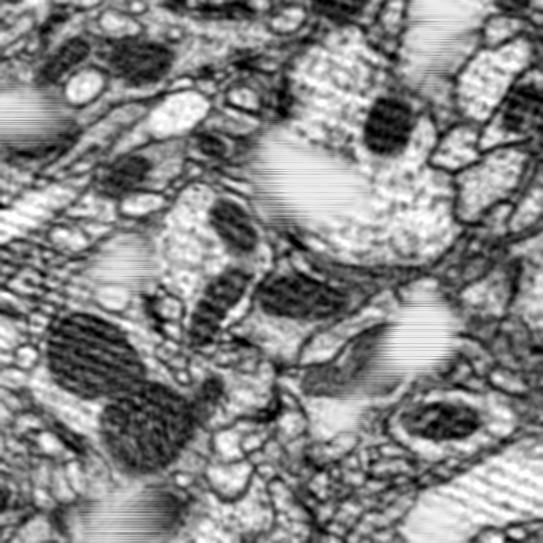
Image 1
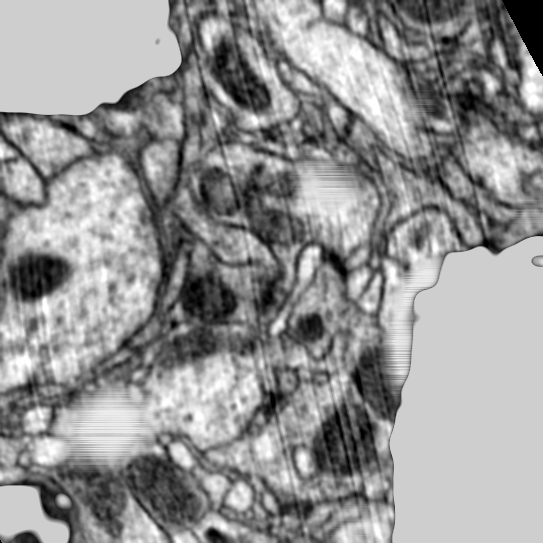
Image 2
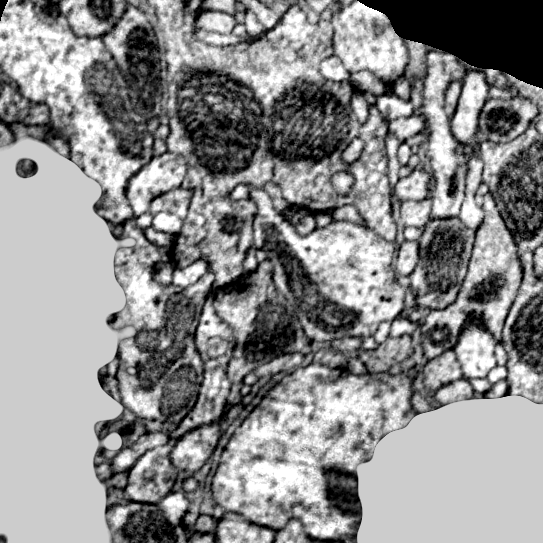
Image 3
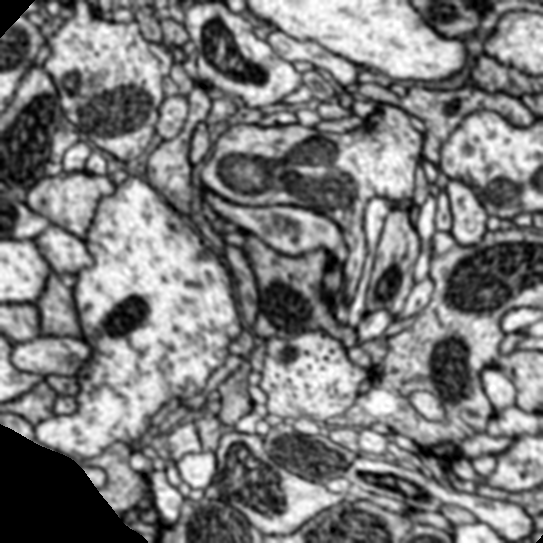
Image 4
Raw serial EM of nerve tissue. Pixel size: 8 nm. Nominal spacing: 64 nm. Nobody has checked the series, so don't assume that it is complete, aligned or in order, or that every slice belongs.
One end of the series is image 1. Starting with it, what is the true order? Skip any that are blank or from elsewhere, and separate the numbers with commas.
1, 3, 2, 4

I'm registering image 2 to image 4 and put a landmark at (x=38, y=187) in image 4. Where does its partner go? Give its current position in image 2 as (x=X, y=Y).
(x=21, y=124)

